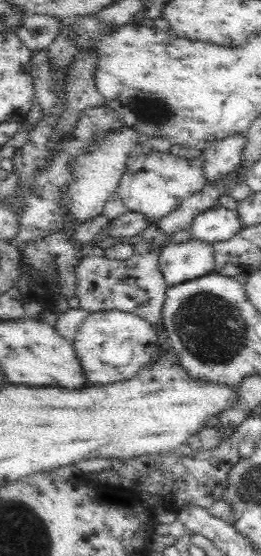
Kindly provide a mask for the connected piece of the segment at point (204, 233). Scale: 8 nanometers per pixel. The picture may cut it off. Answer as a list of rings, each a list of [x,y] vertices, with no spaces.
[[[215,206],[198,213],[190,223],[191,237],[213,244],[229,241],[242,228],[236,210]]]

